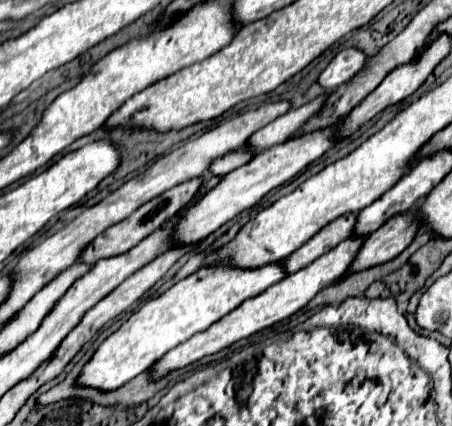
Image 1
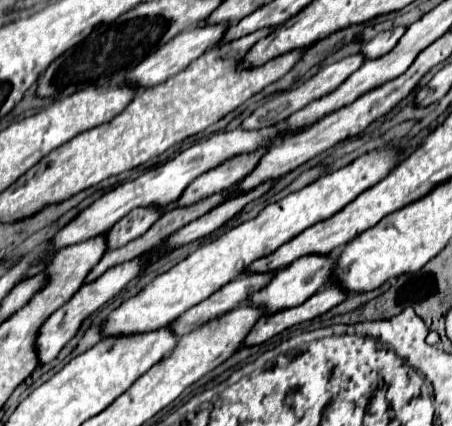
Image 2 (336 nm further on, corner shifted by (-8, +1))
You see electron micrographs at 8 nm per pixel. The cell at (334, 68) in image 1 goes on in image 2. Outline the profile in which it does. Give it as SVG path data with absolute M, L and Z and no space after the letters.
M396 27L396 29L390 29L390 31L384 31L384 33L378 33L372 41L368 41L360 53L364 55L364 59L376 59L384 53L388 53L396 43L398 39L404 35L404 27Z

